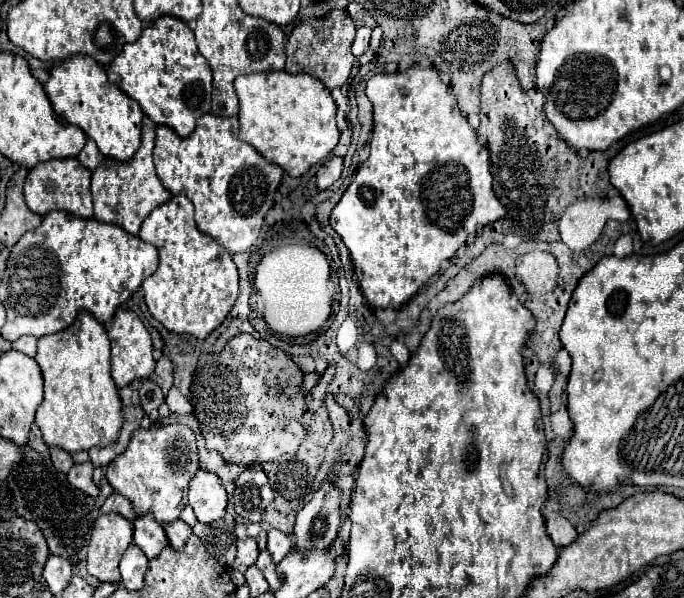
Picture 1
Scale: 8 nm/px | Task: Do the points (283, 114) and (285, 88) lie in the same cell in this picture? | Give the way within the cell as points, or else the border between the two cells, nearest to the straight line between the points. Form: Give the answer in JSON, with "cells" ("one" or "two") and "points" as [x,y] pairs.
{"cells":"one","points":[[281,100]]}

